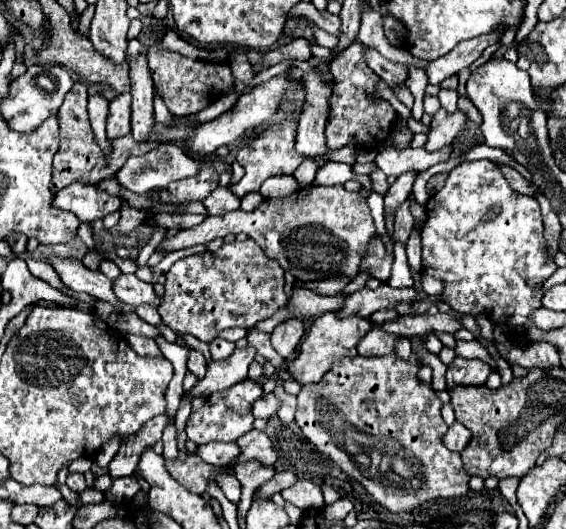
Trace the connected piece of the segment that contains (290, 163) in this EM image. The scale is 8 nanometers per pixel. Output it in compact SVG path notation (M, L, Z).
M284 121L280 125L268 127L258 139L254 139L246 147L242 147L236 155L236 159L246 169L246 175L236 185L230 185L230 191L236 197L244 197L252 191L258 191L260 185L272 175L292 175L294 169L304 161L302 155L298 155L294 149L294 139L296 139L296 125L290 121Z

